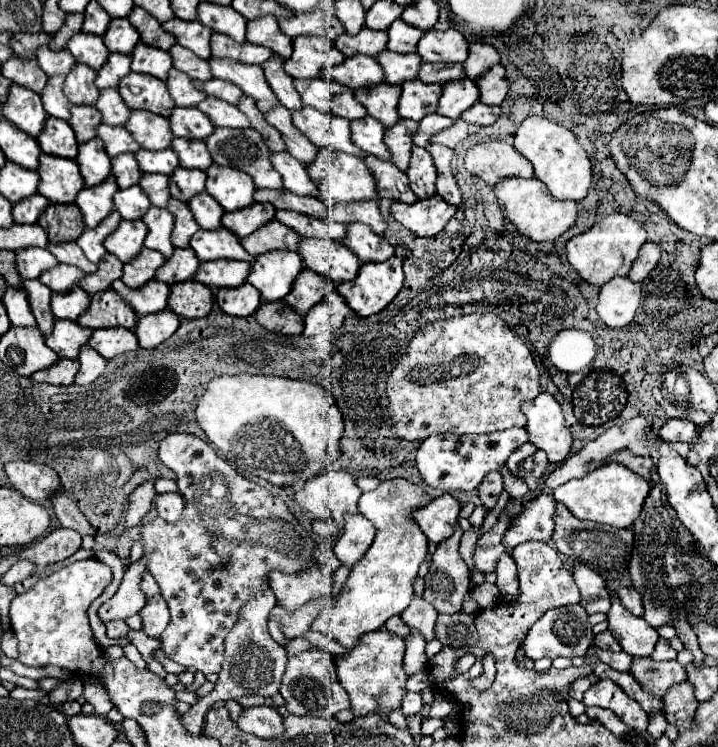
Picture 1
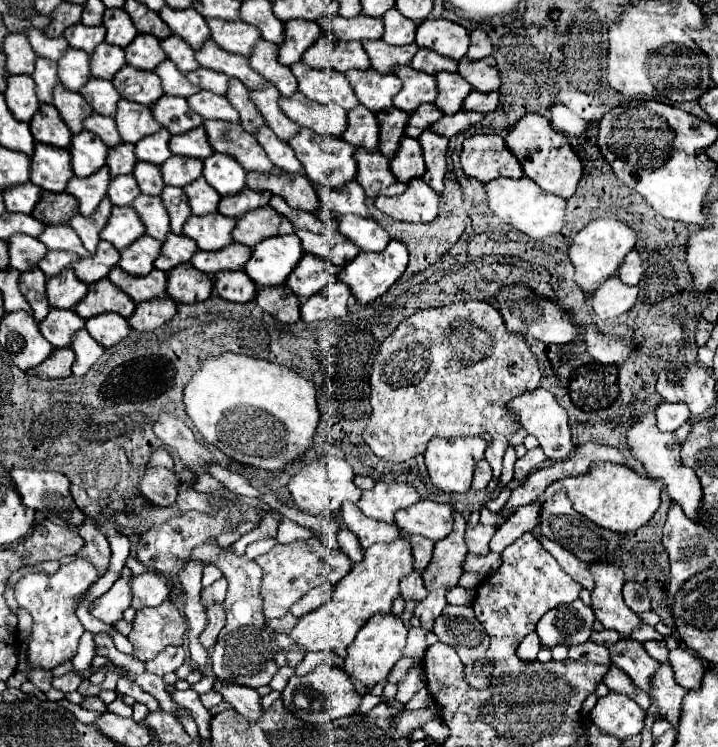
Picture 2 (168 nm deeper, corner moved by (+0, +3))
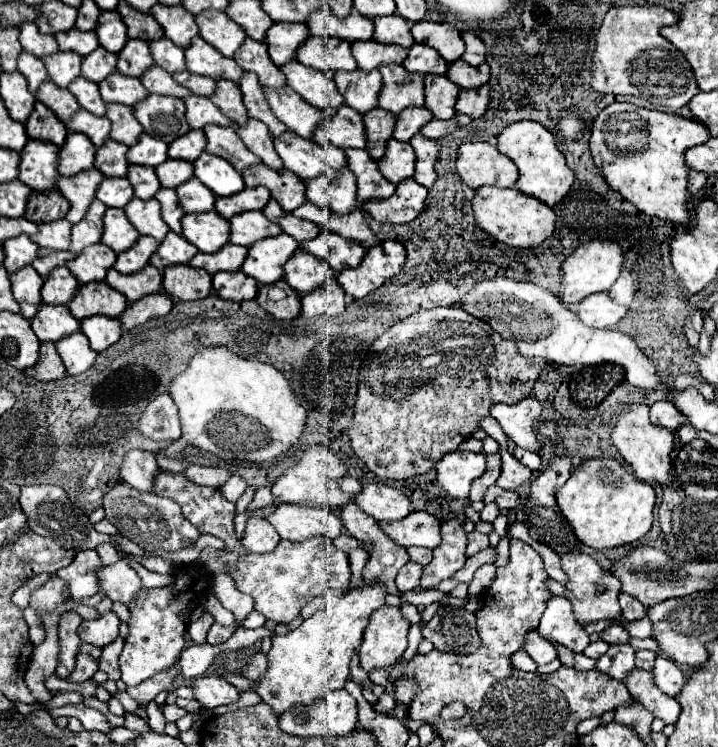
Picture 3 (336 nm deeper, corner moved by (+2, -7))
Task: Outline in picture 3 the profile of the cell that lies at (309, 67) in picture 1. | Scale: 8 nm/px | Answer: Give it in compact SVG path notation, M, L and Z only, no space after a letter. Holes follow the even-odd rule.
M274 22L266 32L268 54L276 66L290 62L298 50L298 46L310 36L306 24L288 24Z

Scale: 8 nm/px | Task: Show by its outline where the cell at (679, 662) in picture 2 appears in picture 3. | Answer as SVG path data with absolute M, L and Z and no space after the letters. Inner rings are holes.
M664 656L656 658L654 668L652 668L652 676L654 676L656 686L668 696L676 696L686 682L686 674Z

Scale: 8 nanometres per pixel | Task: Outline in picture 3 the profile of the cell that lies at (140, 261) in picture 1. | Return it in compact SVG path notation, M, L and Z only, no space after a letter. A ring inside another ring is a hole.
M140 236L132 248L118 254L114 268L120 270L122 274L134 274L148 264L156 248L158 248L158 242L152 236Z

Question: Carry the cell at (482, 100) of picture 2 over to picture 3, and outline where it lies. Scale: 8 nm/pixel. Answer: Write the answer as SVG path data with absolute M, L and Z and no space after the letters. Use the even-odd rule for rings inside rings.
M484 84L476 90L460 90L456 100L456 112L468 114L470 118L482 118L490 102L490 86Z

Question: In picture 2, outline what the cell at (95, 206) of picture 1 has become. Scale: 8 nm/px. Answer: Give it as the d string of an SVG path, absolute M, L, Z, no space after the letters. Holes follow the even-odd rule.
M102 166L100 172L94 172L94 176L88 176L88 178L74 176L68 182L66 192L78 200L78 210L82 216L92 216L98 204L102 202L102 198L106 196L108 184L110 184L108 166Z

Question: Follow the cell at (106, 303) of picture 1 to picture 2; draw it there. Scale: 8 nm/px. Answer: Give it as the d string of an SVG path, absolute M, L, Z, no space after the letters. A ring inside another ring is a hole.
M104 278L88 286L88 294L78 302L78 306L74 306L74 312L84 320L106 312L116 312L124 318L130 318L134 308L136 302L130 300L130 296L116 288L108 278Z

